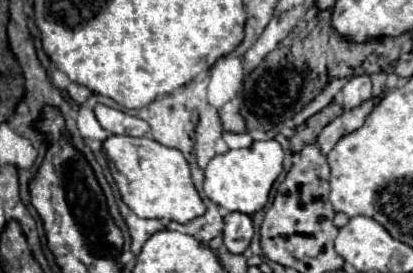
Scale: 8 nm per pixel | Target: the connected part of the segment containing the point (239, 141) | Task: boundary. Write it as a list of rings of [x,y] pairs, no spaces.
[[[223,133],[223,139],[227,141],[227,145],[231,149],[241,149],[241,147],[251,147],[253,145],[253,137],[247,135],[247,133],[237,133],[237,135]]]

